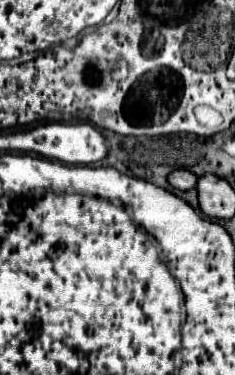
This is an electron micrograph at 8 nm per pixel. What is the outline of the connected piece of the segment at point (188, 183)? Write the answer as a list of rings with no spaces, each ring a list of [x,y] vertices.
[[[176,170],[176,172],[172,172],[172,174],[168,176],[168,180],[170,180],[170,184],[172,184],[174,188],[178,188],[178,190],[190,190],[190,188],[196,186],[198,176],[192,174],[192,172],[188,172],[188,170]]]

